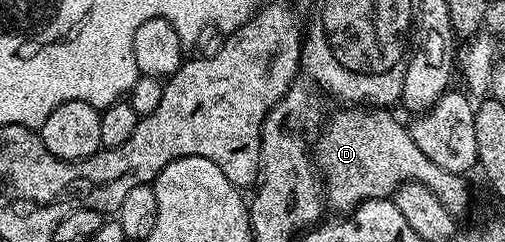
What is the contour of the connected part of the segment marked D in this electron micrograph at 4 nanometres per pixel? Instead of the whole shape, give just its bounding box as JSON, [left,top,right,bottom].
[313,107,470,215]

